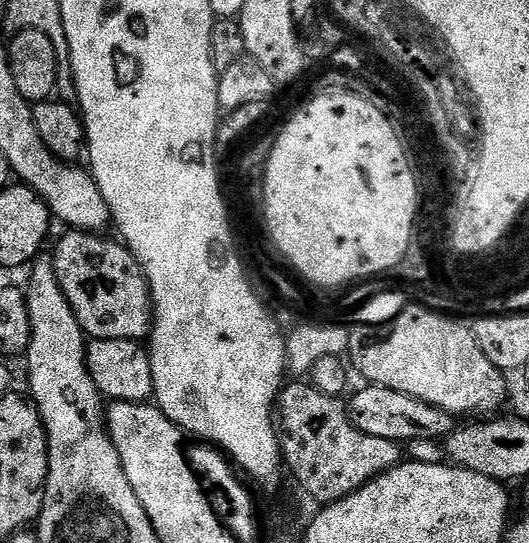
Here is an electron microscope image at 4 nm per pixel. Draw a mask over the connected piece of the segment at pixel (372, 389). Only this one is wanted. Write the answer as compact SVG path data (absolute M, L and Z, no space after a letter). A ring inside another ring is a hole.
M369 384L353 396L348 416L352 424L363 433L393 440L399 444L406 444L420 438L438 440L447 437L456 426L455 422L452 422L453 417L440 408L430 407L421 400L410 399L389 388Z

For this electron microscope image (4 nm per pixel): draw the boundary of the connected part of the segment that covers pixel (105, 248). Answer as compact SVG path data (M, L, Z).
M68 230L56 244L56 257L50 267L56 274L57 284L72 308L85 337L92 340L143 341L150 328L149 317L144 317L150 308L150 293L135 256L119 239L107 240L104 234L93 234L88 230Z

